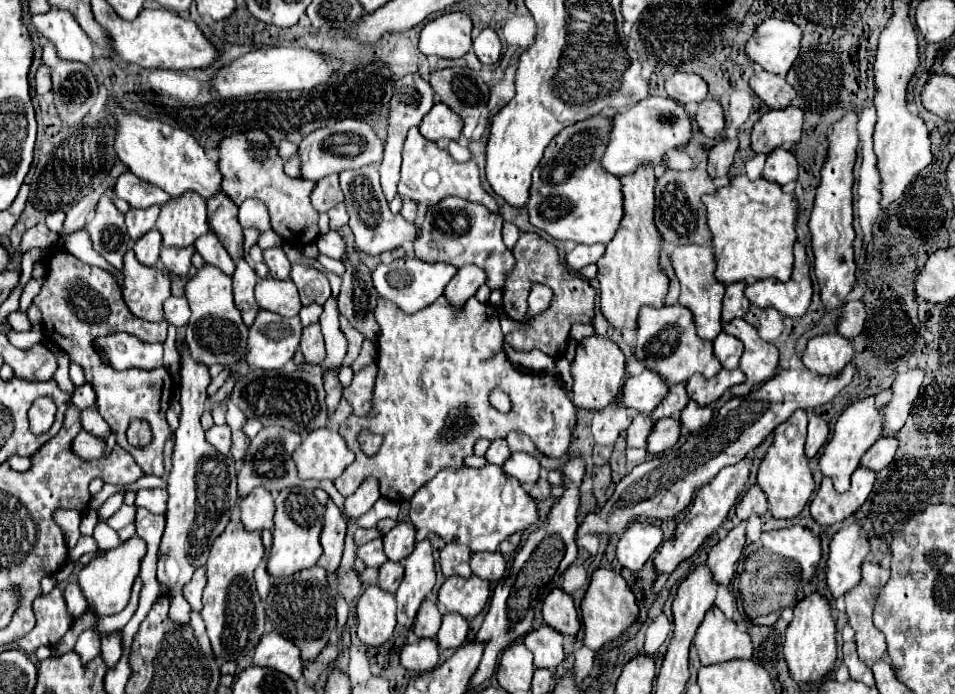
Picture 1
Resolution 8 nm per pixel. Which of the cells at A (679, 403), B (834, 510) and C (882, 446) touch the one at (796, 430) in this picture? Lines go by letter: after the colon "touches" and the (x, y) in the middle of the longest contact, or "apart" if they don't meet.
A: apart
B: touches (810, 499)
C: apart

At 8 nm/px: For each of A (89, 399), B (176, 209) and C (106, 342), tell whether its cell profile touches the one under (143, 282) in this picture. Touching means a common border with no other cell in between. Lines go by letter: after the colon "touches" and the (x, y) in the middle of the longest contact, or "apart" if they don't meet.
A: apart
B: apart
C: apart

